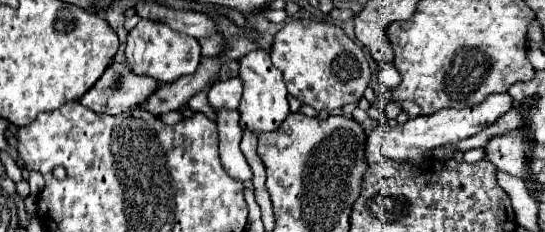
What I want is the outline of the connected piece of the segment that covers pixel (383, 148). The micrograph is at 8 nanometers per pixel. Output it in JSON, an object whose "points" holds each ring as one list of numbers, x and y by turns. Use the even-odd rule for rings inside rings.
{"points":[[508,93,490,95,478,107,466,109,446,109,432,115,420,115,416,119,408,119,404,125,380,125,366,133,366,161,368,165,382,159,392,159,398,163,416,163,416,153,430,155,430,149,440,145,454,145,462,139,468,139,482,131,484,127,492,125,498,117,502,117,512,107,512,97]]}

